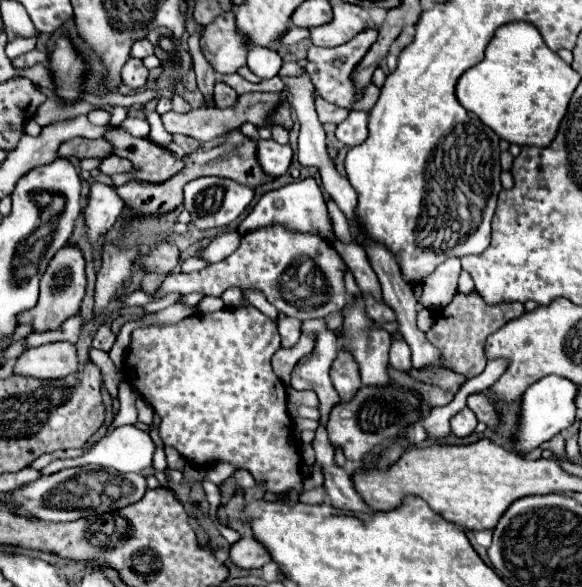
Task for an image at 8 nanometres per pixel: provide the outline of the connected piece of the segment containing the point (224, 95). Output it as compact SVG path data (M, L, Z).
M216 82L214 86L214 102L218 108L234 108L238 102L238 94L224 82Z

